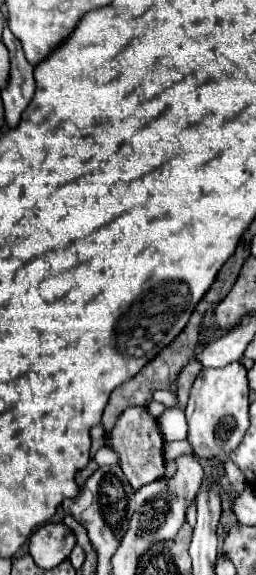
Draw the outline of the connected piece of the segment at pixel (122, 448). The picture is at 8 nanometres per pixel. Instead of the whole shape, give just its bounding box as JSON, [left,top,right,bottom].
[106,406,166,490]

